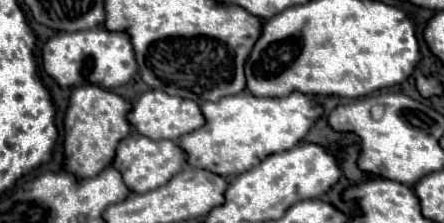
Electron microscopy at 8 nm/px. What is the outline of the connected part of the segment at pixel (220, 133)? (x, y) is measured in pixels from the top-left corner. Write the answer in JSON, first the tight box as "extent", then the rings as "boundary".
{"extent":[178,91,322,177],"boundary":[[[246,91],[234,97],[222,97],[218,103],[204,101],[200,105],[200,111],[206,123],[188,135],[182,135],[178,147],[186,153],[186,163],[192,169],[206,169],[222,177],[244,173],[246,169],[258,165],[262,157],[292,149],[298,145],[298,141],[304,139],[304,135],[310,131],[310,125],[322,115],[322,107],[314,105],[312,97],[304,93],[266,99],[254,97]]]}

